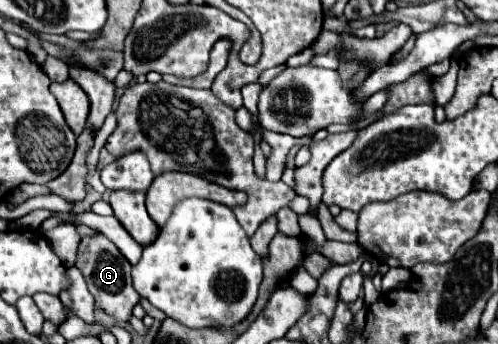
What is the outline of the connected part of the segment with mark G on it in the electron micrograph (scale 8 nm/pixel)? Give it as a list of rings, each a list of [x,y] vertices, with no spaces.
[[[98,233],[94,237],[82,237],[82,243],[78,247],[76,267],[84,273],[88,289],[94,295],[94,301],[100,309],[104,309],[116,321],[128,321],[132,317],[134,305],[140,303],[140,295],[132,287],[132,277],[130,277],[132,265],[124,259],[124,255],[116,249],[116,245],[110,239],[106,239],[106,235]]]

